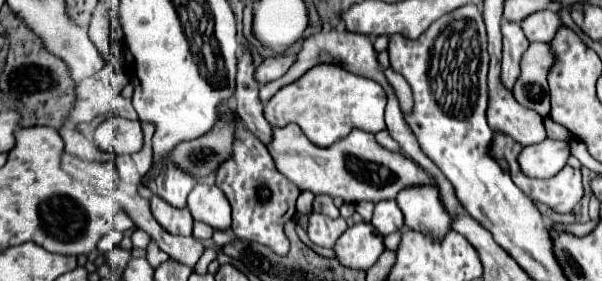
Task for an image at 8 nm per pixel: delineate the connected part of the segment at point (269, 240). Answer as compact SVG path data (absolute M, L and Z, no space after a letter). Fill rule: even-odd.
M222 102L218 110L218 120L228 122L228 126L236 126L236 146L232 146L232 158L228 162L222 162L216 170L216 186L226 194L230 206L232 206L232 232L240 240L252 240L260 242L268 248L272 248L276 254L284 256L290 250L290 242L284 234L284 224L288 218L294 218L296 214L296 198L300 194L298 186L290 182L286 176L282 176L266 150L266 146L260 146L248 130L244 130L244 124L240 122L240 116L232 110L230 102ZM260 184L266 184L272 190L272 198L268 204L258 202L256 188Z

